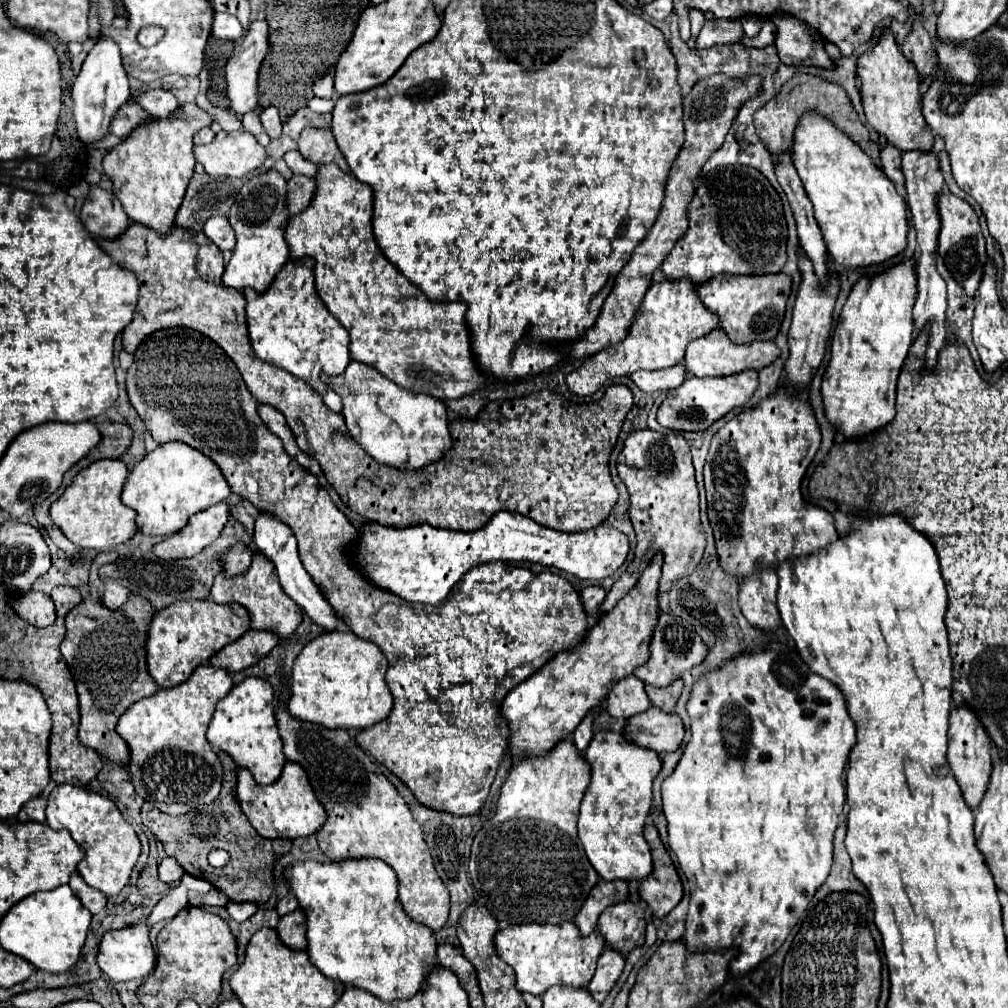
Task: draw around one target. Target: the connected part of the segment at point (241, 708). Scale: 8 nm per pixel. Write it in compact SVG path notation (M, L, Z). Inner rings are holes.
M248 676L240 684L236 684L220 700L220 704L216 704L216 710L212 714L212 720L206 732L208 742L216 750L230 754L238 766L248 768L258 784L276 782L286 762L272 702L274 702L274 692L270 682L256 676Z

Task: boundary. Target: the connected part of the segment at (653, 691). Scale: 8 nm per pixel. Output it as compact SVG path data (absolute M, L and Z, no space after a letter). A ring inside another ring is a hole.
M676 680L668 688L652 688L652 686L646 686L646 694L648 694L650 702L654 706L658 706L660 710L674 712L676 702L678 702L678 698L682 694L682 688L684 688L684 682L682 680Z

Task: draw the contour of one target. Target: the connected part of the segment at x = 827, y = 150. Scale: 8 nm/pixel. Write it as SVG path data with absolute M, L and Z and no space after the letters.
M808 112L802 116L800 126L794 134L794 150L792 162L800 174L804 190L814 204L814 216L822 230L826 248L830 258L846 270L854 268L868 268L874 264L882 264L898 254L902 254L908 246L908 220L906 220L906 202L896 192L894 184L886 178L880 164L876 166L868 154L854 146L854 142L844 136L830 120L820 118L816 112Z

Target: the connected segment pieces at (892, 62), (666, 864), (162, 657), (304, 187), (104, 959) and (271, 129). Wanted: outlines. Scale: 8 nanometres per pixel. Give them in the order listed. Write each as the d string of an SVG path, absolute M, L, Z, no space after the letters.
M884 30L876 46L858 58L858 78L868 124L902 152L930 152L934 146L934 134L922 116L922 96L918 90L920 76L914 64L908 62L900 52L898 42L894 40L894 34L890 30Z
M648 824L644 830L644 838L652 848L652 860L654 860L654 872L642 880L640 884L640 898L652 908L656 918L664 918L674 910L674 906L682 900L682 882L680 876L660 842L658 830L654 824Z
M184 600L176 606L168 606L154 614L148 628L148 670L150 676L162 688L174 688L188 680L188 676L200 666L208 664L210 658L226 644L238 640L250 630L250 616L244 606L216 604L212 600Z
M292 176L288 180L288 206L290 214L300 214L308 204L310 198L314 198L316 182L308 176Z
M150 914L144 924L108 930L102 936L102 942L100 942L98 954L96 954L96 964L108 976L110 982L126 982L126 980L134 980L134 978L144 978L152 972L152 968L156 964L156 954L154 954L154 948L150 944L148 932L150 932L150 926L154 922L158 922L158 920L154 918L154 914Z
M267 107L263 110L262 124L271 138L278 138L281 135L282 123L276 108Z

